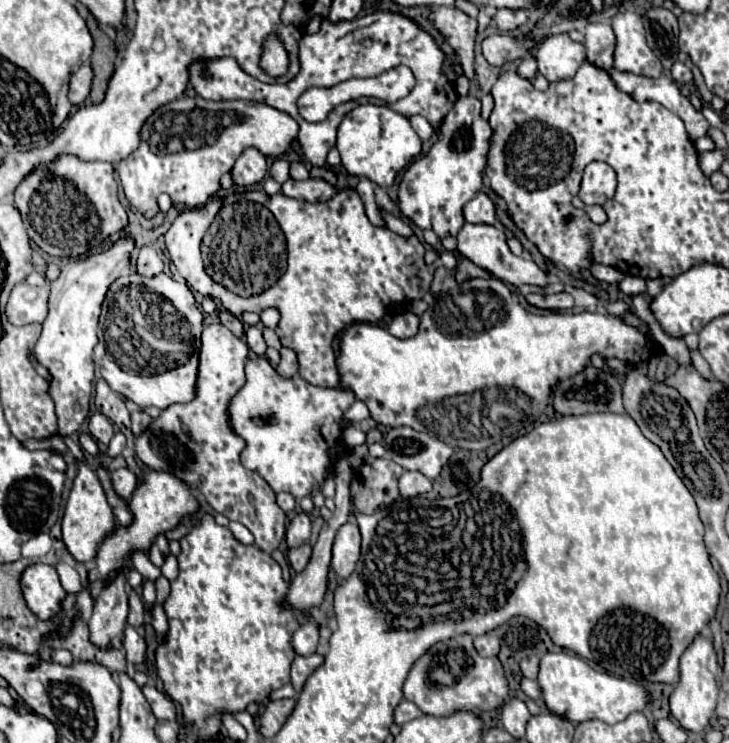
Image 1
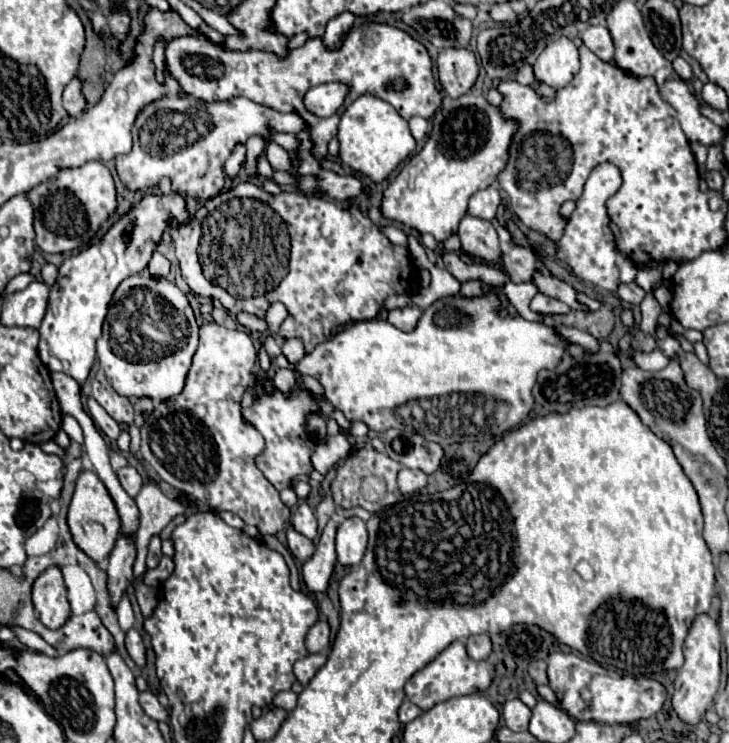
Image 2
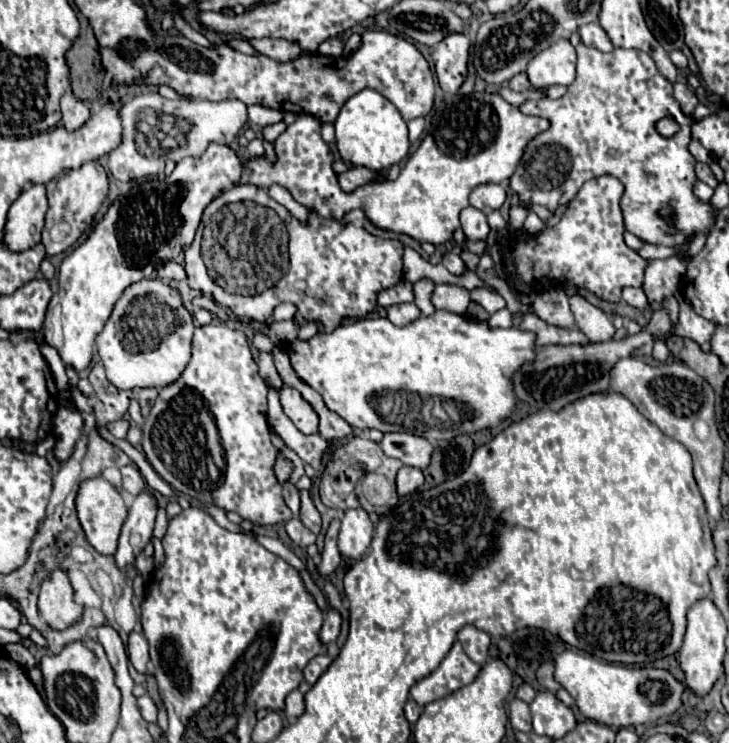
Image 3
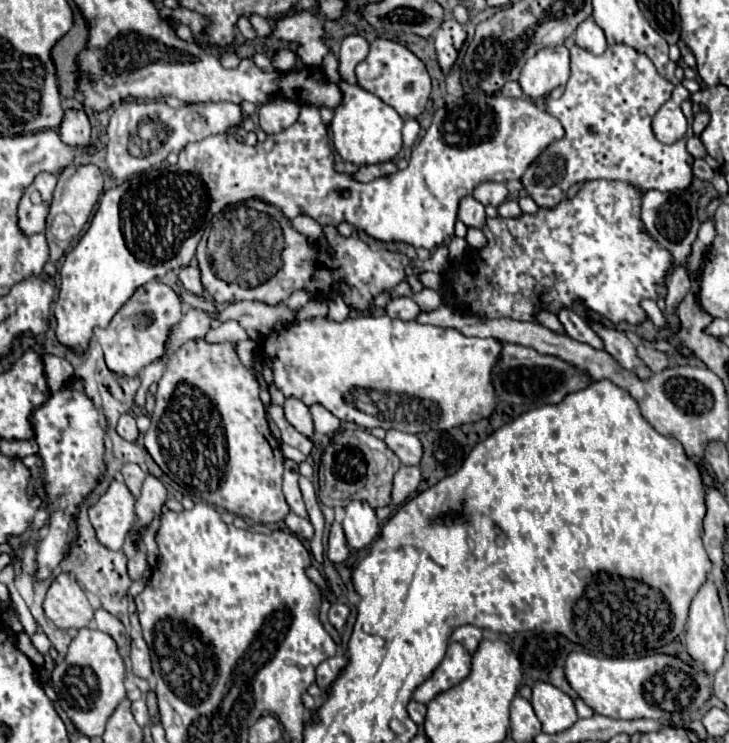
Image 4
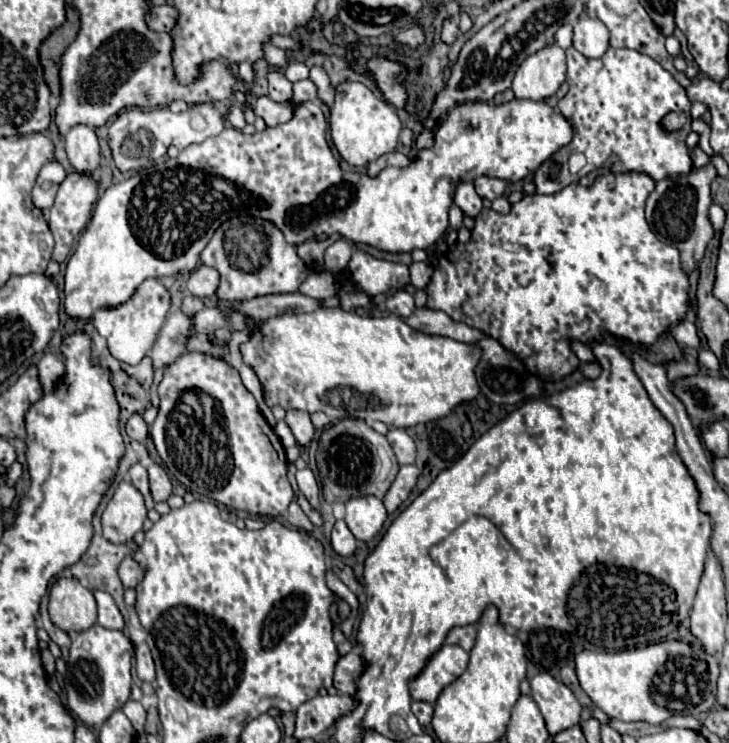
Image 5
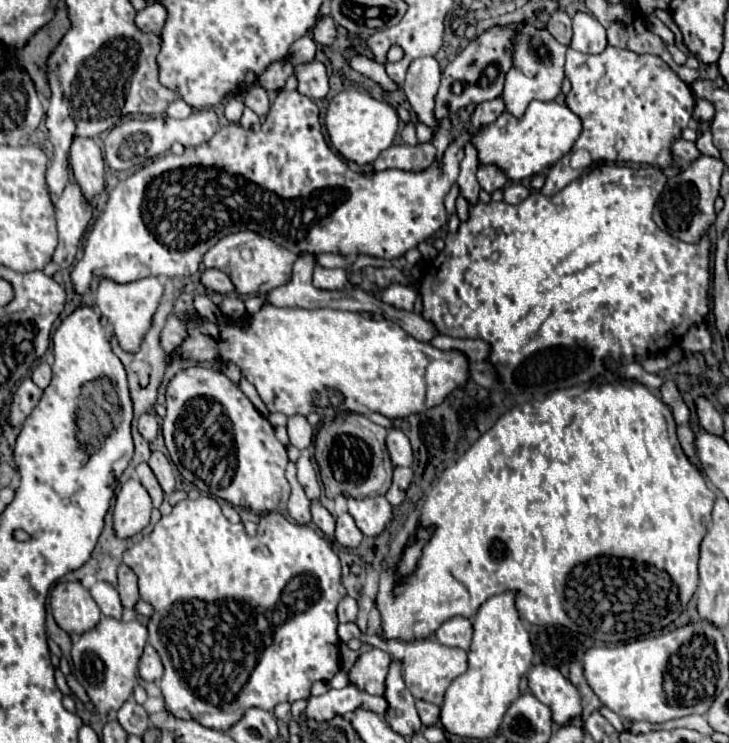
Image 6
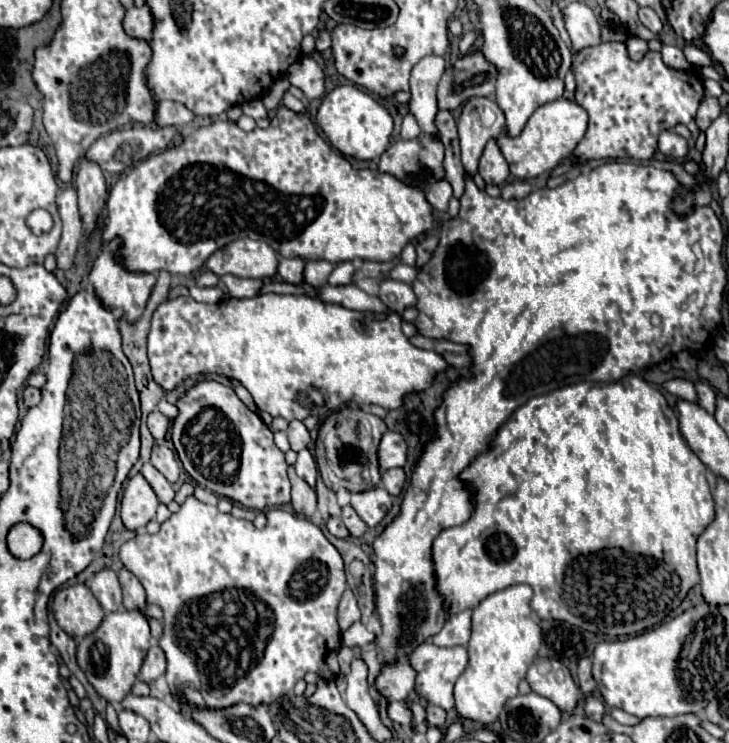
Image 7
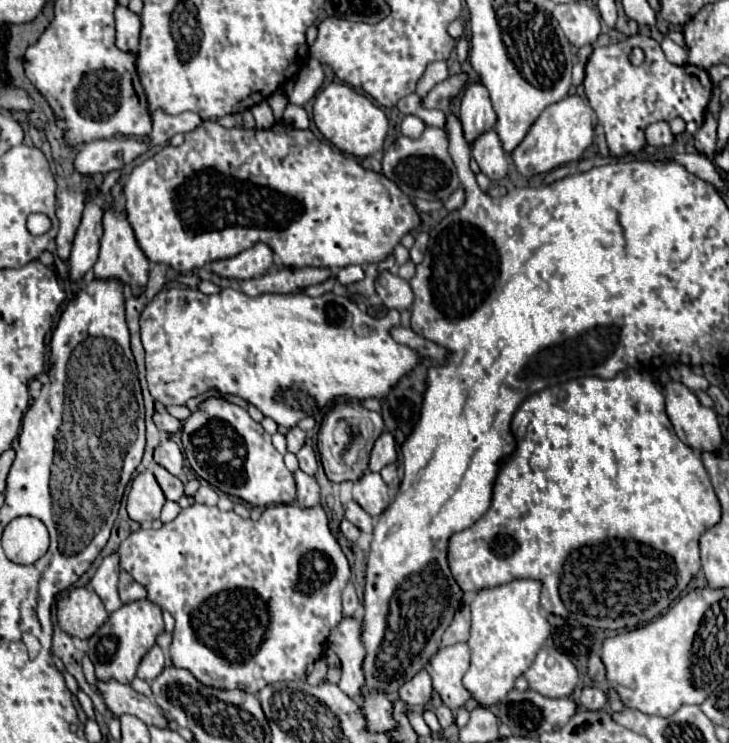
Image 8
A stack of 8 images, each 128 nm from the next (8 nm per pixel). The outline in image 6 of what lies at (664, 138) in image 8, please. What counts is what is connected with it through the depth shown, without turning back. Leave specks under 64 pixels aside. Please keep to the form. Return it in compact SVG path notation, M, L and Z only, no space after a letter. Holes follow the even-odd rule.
M676 138L676 142L672 144L672 156L674 158L684 158L686 162L692 162L700 156L700 152L698 152L694 142L688 142L684 138Z

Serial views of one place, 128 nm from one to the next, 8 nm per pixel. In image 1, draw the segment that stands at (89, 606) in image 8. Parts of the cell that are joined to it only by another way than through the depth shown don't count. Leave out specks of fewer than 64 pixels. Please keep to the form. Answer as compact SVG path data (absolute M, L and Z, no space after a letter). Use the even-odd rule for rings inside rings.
M32 564L22 574L22 592L28 608L40 618L50 620L60 614L66 592L58 580L56 568L48 564Z

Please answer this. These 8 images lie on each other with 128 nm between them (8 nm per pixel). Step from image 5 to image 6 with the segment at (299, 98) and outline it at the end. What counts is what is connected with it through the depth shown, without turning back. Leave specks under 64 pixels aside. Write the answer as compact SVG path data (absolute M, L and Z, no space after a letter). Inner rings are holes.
M310 60L306 64L296 64L294 70L298 78L298 92L310 92L312 100L324 98L328 94L328 76L322 62Z

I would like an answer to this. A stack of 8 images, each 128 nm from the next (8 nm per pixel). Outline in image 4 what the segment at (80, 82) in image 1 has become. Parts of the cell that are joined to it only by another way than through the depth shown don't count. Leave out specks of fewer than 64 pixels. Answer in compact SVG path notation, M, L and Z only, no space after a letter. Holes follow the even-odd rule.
M70 110L64 118L64 122L60 124L60 138L62 138L62 142L66 142L68 146L74 146L74 148L88 146L92 140L92 126L90 126L86 112Z

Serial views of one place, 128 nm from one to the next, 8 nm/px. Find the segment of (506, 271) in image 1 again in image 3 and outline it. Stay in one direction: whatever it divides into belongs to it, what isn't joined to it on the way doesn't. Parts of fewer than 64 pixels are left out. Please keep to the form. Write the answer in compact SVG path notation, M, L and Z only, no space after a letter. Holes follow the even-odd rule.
M468 206L460 212L460 222L462 222L462 230L466 234L466 238L470 240L486 240L490 226L486 222L486 214L480 212L474 206ZM572 296L570 298L570 306L572 312L576 316L576 324L578 328L590 338L590 342L608 342L614 338L616 328L612 326L610 318L596 306L592 306L590 302L586 302L582 296Z

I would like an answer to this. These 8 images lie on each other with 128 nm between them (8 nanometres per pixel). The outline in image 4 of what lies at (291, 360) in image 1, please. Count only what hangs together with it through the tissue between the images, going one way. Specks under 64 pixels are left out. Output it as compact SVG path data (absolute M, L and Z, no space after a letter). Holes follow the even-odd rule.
M334 296L334 298L330 298L328 302L330 302L330 304L328 304L328 306L330 306L328 318L338 318L340 322L348 318L348 314L350 314L350 310L352 310L352 308L350 308L350 306L340 298L340 296ZM286 398L284 404L284 414L286 420L306 438L310 438L314 434L314 424L312 424L312 416L308 406L304 406L304 402L300 402L298 398Z

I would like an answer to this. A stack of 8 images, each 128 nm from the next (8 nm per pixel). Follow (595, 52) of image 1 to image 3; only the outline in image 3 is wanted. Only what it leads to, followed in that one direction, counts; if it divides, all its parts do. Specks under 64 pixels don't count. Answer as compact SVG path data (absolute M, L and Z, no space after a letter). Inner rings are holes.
M596 22L580 26L580 38L582 38L582 44L592 46L592 48L596 48L596 50L600 50L600 52L608 52L608 50L614 48L614 46L610 44L606 32L602 30L602 26L596 24Z

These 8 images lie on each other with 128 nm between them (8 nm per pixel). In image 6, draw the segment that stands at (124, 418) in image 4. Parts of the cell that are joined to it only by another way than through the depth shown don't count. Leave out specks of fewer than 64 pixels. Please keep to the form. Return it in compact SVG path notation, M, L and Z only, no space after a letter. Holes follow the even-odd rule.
M152 412L152 414L142 414L140 420L138 420L138 430L140 430L140 434L142 434L148 442L156 440L156 436L158 436L158 432L160 432L158 416L156 416L154 412Z

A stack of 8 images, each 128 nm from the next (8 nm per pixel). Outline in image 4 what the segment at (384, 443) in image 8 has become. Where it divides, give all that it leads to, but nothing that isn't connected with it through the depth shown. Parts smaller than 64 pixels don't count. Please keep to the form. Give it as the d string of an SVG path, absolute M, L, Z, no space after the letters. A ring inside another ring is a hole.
M388 430L384 442L396 452L400 462L406 466L416 466L422 458L422 444L418 436L414 434L406 434L400 430Z

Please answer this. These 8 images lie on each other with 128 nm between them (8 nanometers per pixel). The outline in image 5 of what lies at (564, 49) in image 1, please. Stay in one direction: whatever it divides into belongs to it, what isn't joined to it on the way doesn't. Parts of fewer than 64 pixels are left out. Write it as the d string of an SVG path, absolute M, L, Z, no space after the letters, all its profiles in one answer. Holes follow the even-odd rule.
M558 44L530 54L516 70L512 92L516 100L546 100L566 80L566 56Z

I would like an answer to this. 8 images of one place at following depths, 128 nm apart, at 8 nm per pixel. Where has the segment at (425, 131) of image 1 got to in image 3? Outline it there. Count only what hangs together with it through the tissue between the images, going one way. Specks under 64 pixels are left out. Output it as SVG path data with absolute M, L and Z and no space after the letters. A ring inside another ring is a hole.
M414 118L408 122L408 132L410 132L410 142L418 142L420 134L424 130L424 118Z

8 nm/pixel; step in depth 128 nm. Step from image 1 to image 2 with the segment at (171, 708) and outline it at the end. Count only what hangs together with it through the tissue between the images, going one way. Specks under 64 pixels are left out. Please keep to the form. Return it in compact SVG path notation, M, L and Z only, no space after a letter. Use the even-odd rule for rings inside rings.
M146 690L146 692L140 694L140 706L144 708L144 712L146 712L152 720L156 720L156 722L160 722L160 720L168 720L168 712L166 712L166 708L160 706L158 698L156 698L150 690Z

